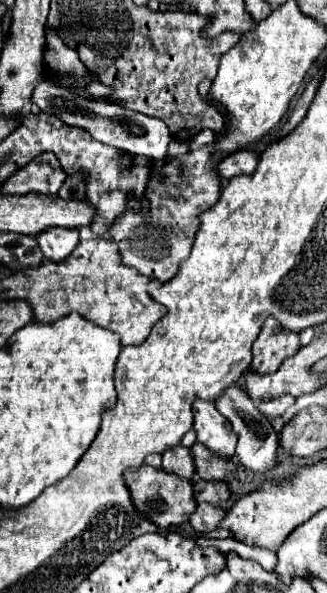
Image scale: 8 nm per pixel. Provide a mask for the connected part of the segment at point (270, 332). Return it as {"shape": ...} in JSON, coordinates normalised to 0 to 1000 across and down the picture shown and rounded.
{"shape":[[[817,538],[792,572],[774,582],[774,609],[761,626],[792,632],[841,629],[865,612],[865,605],[902,599],[908,589],[914,589],[914,565],[872,562],[853,555],[853,545],[841,538]]]}

